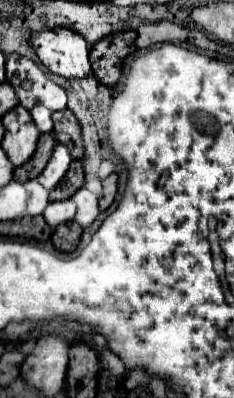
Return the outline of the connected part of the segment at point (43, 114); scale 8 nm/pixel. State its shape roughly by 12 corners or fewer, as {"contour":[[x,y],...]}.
{"contour":[[37,105],[30,111],[41,132],[51,132],[50,110]]}

